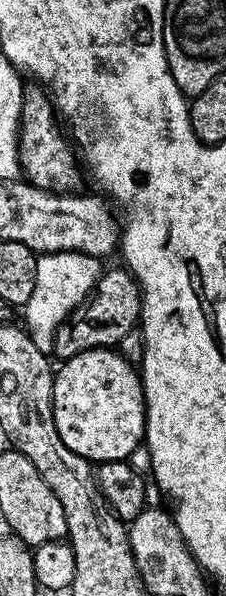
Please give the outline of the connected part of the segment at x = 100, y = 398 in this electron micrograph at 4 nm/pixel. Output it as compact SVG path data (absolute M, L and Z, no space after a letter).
M109 348L80 352L65 359L61 365L54 376L54 419L60 440L64 440L76 456L84 456L91 464L129 459L129 454L137 446L139 449L146 437L146 397L135 363L122 357L117 349Z

